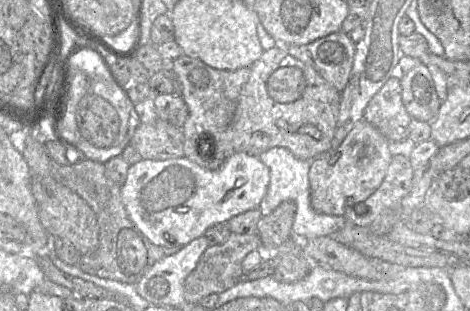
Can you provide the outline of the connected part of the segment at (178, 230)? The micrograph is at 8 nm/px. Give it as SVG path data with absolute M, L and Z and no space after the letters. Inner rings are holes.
M236 153L220 168L202 168L185 157L168 160L141 160L128 169L121 196L138 229L154 244L185 246L203 236L212 225L260 207L270 173L257 155Z

